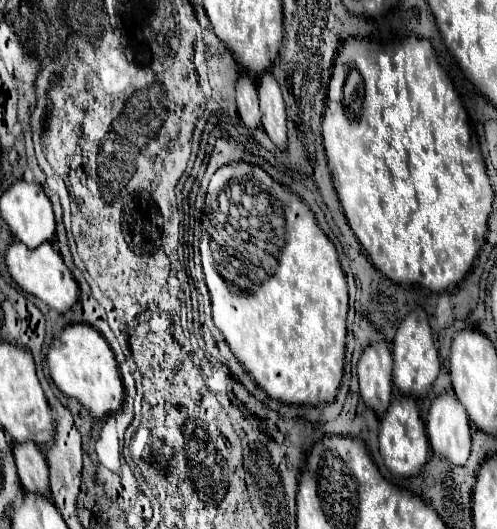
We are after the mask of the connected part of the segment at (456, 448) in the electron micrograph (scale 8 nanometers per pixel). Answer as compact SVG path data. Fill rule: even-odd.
M444 393L436 397L430 405L430 413L426 419L426 435L430 441L430 447L434 455L448 459L452 465L464 465L470 455L470 423L464 415L464 407L460 407L460 401L452 393Z

